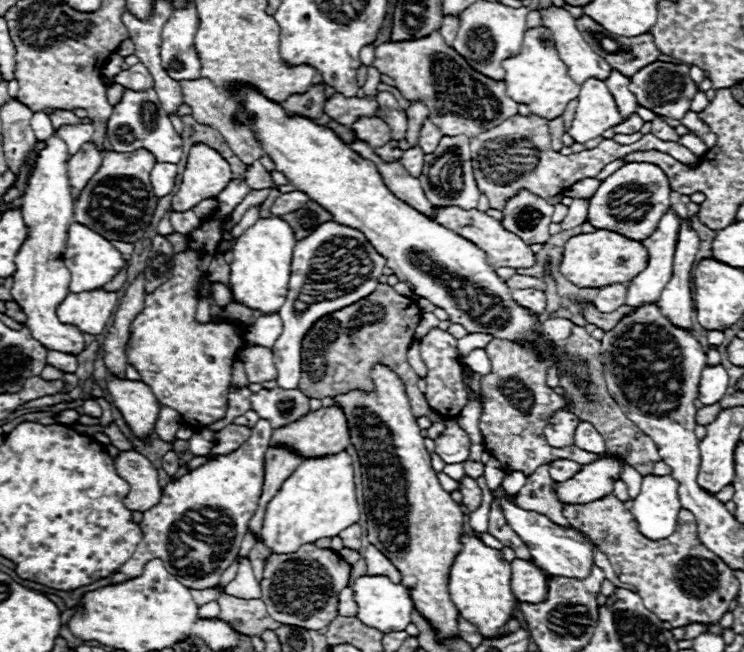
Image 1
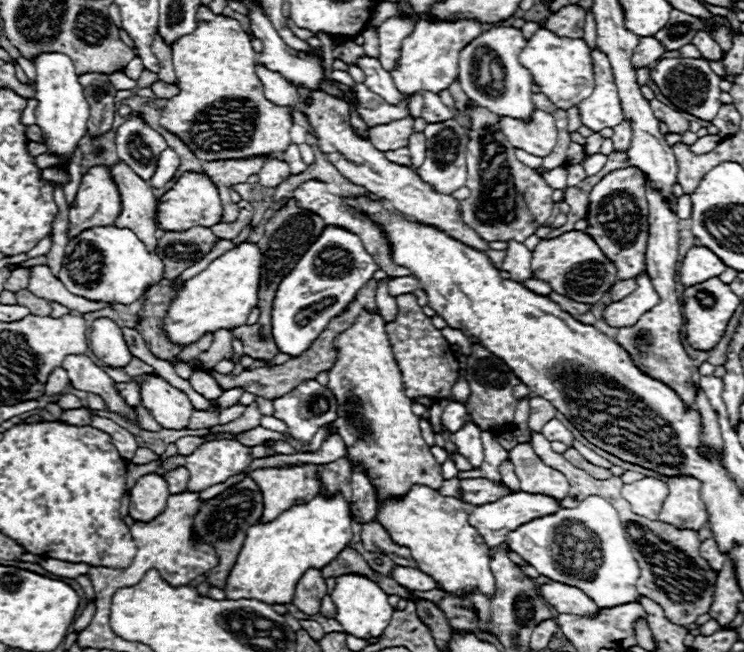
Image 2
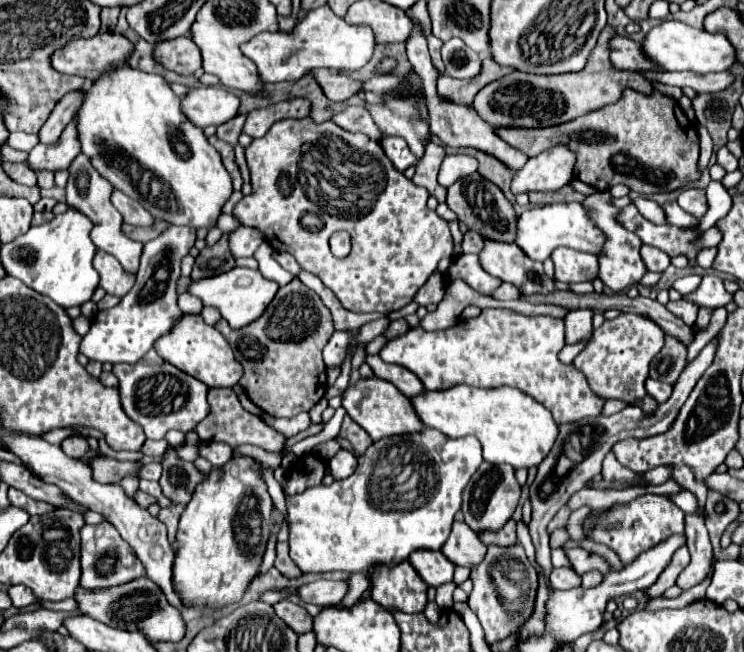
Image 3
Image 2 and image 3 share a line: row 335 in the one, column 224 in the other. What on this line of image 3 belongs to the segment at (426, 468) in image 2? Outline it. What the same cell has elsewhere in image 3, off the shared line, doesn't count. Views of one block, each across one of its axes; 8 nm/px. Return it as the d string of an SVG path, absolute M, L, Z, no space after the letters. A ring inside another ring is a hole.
M182 314L176 320L176 326L172 326L172 330L164 334L164 338L156 340L154 350L168 364L174 364L186 374L202 380L210 388L232 388L242 376L242 366L234 358L232 348L228 346L224 336L216 328L206 326L200 314Z

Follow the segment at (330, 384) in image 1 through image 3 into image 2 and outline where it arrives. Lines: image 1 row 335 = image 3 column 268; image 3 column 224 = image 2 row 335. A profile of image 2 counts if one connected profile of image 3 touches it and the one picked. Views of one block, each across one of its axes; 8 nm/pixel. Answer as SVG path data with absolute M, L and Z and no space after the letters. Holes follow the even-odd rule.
M372 278L372 280L368 282L368 286L364 286L362 290L358 290L358 294L354 296L354 300L350 302L350 308L348 308L342 316L338 316L338 318L334 318L334 320L330 322L330 326L320 334L318 342L316 342L302 358L288 360L288 362L284 362L284 364L280 364L280 366L274 366L274 368L244 370L240 376L228 376L228 374L212 374L212 376L216 378L216 382L218 382L224 390L242 386L246 392L252 392L252 394L256 394L256 396L264 396L264 398L274 400L274 398L278 398L278 394L286 394L286 390L292 390L294 386L298 386L298 384L302 384L302 382L306 382L306 380L316 378L320 372L328 372L328 370L334 366L336 356L338 356L338 350L334 348L334 338L336 338L340 332L348 330L348 326L354 324L354 320L358 318L358 314L360 314L362 310L378 312L378 308L376 308L376 288L378 288L378 280Z

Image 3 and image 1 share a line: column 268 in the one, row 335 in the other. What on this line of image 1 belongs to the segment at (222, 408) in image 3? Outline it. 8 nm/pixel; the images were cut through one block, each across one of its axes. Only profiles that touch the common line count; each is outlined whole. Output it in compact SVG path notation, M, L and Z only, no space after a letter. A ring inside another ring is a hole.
M434 328L420 340L420 352L422 352L422 360L428 368L428 374L424 376L426 386L428 386L428 390L424 392L426 402L430 404L430 408L434 408L444 418L458 416L460 410L468 404L470 394L468 394L468 388L462 378L462 368L456 360L456 338L450 336L446 330Z

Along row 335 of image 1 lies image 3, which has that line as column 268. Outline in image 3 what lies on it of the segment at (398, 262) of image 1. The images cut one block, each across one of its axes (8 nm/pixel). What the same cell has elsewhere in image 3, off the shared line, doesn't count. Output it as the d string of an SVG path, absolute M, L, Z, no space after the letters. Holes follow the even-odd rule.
M236 454L222 468L214 466L182 512L176 534L180 548L174 560L174 586L190 606L220 608L238 602L258 574L272 530L274 504L254 464L254 458Z

